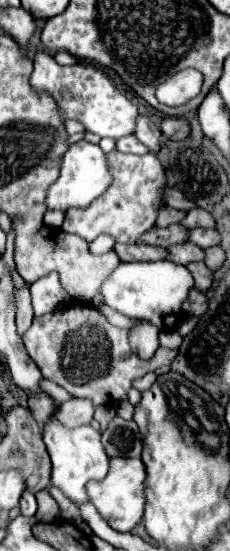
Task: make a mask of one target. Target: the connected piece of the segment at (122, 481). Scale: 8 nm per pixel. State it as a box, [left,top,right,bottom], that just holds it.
[88,458,146,532]

